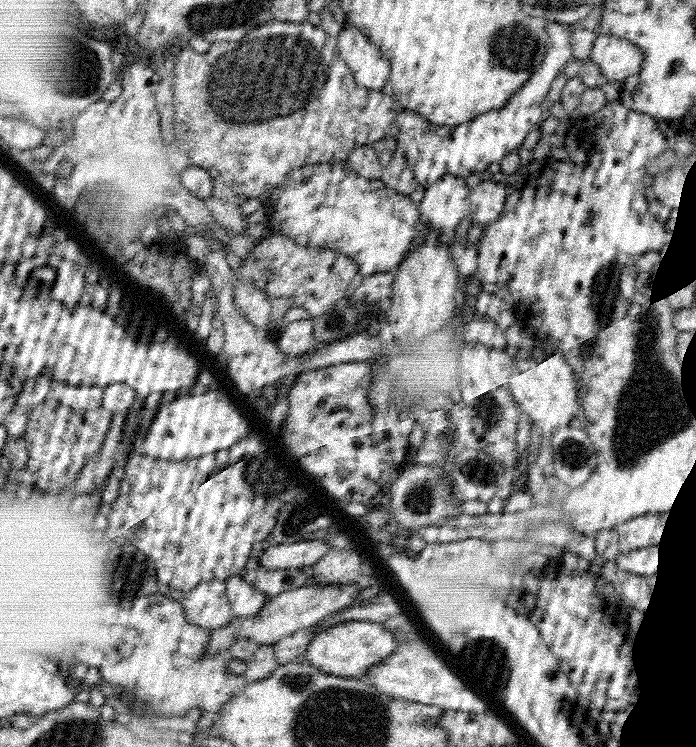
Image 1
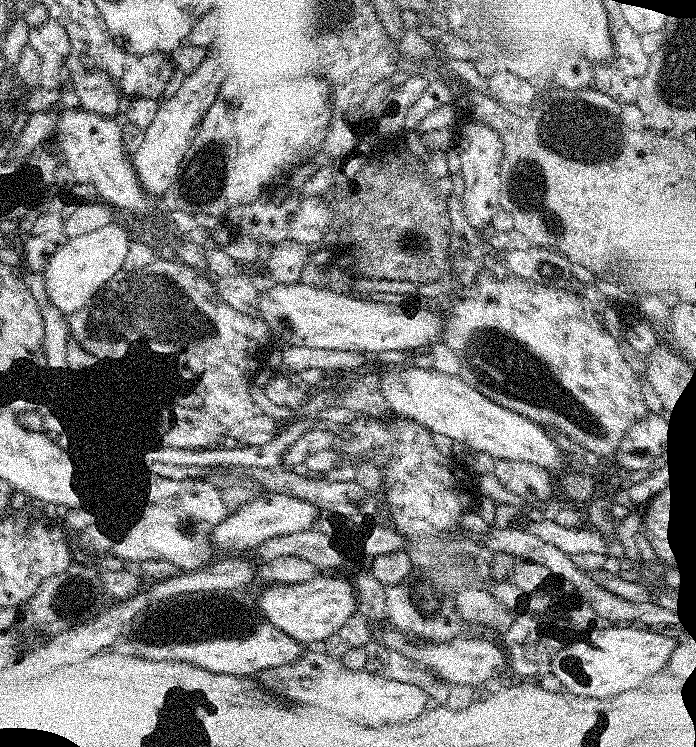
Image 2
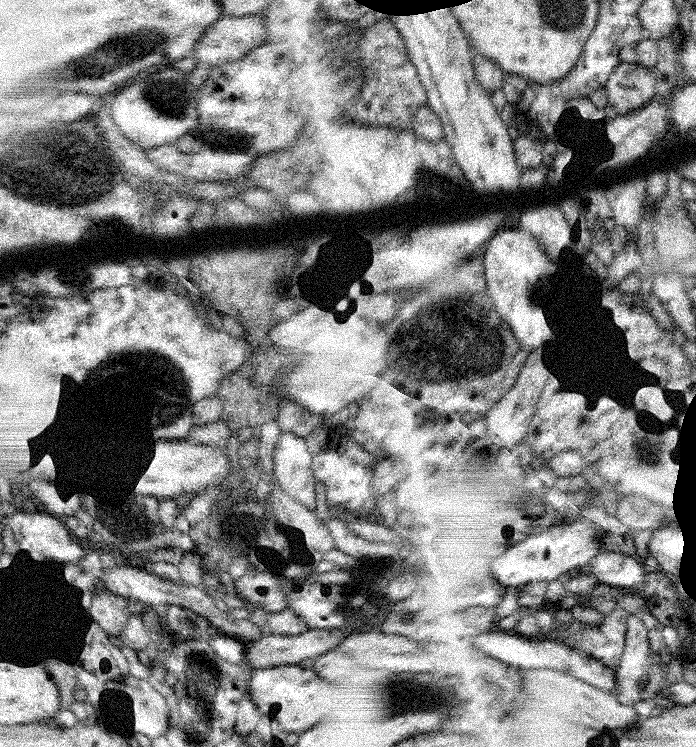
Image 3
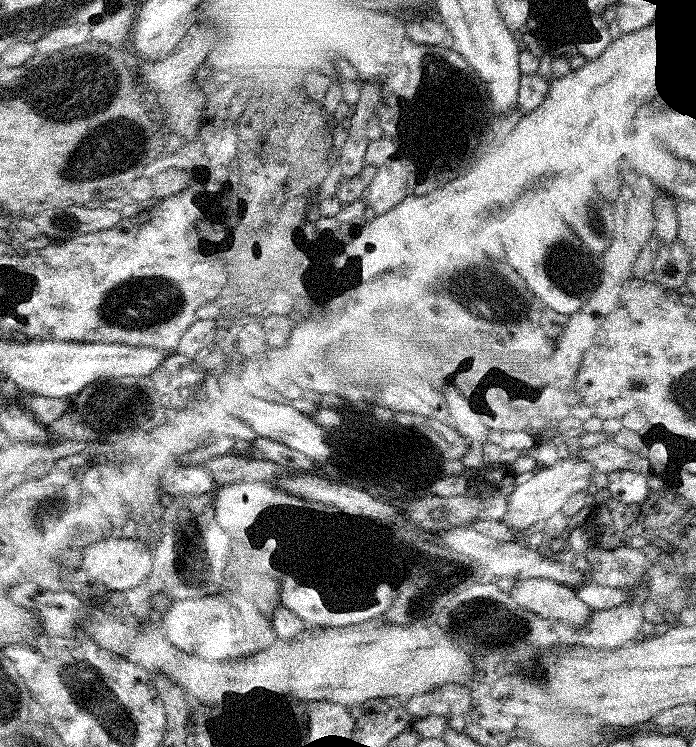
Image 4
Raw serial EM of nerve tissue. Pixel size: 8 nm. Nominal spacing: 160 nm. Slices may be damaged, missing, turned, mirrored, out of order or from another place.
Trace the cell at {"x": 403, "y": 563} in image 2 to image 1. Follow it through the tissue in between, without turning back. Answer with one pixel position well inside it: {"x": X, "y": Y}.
{"x": 245, "y": 600}

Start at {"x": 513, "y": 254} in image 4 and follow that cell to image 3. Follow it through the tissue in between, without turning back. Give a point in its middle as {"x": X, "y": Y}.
{"x": 536, "y": 297}

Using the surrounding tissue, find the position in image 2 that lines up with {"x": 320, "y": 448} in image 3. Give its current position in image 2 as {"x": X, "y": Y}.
{"x": 315, "y": 374}

